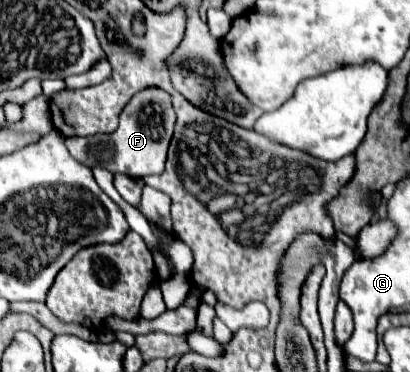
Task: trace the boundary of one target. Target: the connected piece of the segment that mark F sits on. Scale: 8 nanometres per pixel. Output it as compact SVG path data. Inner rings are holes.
M147 88L130 100L119 117L118 128L113 134L95 134L95 136L71 136L65 140L69 154L85 164L87 168L107 168L109 172L127 174L131 178L145 178L151 172L161 174L165 168L167 146L173 134L175 112L171 108L167 92L159 88ZM157 104L157 108L155 108ZM159 112L159 114L157 114Z

